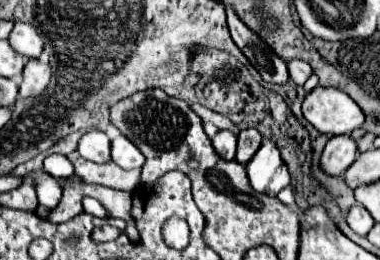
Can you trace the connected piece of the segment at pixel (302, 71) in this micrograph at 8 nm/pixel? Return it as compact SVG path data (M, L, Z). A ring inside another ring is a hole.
M293 59L293 61L289 61L287 63L289 65L289 77L297 83L297 85L303 85L309 77L311 77L311 65L309 63L305 63L305 61L297 61L297 59Z

